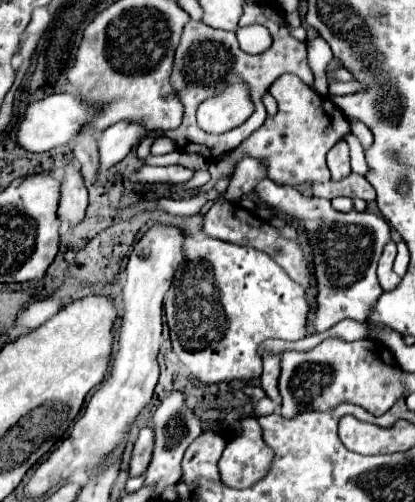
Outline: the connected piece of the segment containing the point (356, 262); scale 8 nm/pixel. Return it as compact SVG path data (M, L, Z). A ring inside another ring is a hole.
M268 178L262 180L254 192L280 216L292 218L310 236L318 278L318 310L314 320L316 332L324 332L344 318L364 322L372 306L384 292L376 278L376 266L382 248L392 240L390 224L382 216L372 212L338 212L330 206L330 200L306 198L296 188L278 186Z

